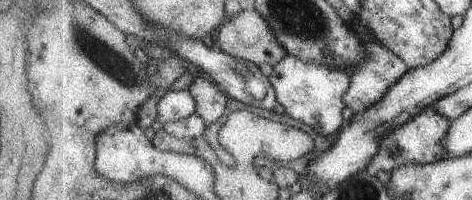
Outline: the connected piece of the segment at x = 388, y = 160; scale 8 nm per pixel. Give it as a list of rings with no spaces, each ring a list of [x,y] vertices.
[[[435,104],[425,109],[414,120],[411,120],[402,128],[395,129],[385,141],[383,149],[375,157],[369,171],[373,174],[379,171],[393,171],[409,163],[421,163],[421,165],[433,164],[446,158],[445,139],[453,127],[453,122],[445,115],[437,111]]]

